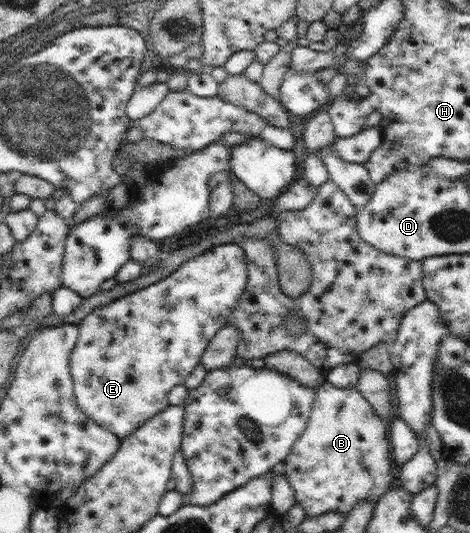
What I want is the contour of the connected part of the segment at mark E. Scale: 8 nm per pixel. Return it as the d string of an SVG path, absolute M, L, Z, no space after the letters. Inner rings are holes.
M237 243L217 244L204 251L203 254L184 262L177 270L159 280L159 282L141 288L141 290L119 298L110 304L95 308L91 314L87 314L83 321L78 324L77 342L70 355L70 371L75 397L77 397L77 405L85 411L85 414L88 414L91 420L97 422L102 428L107 428L115 433L119 440L123 440L123 437L138 430L147 420L156 416L157 413L163 412L170 405L168 401L169 391L177 384L185 382L187 375L190 375L193 369L200 364L200 359L205 353L209 341L215 337L221 328L226 326L226 319L233 313L234 306L238 304L247 282L248 266L243 248Z

